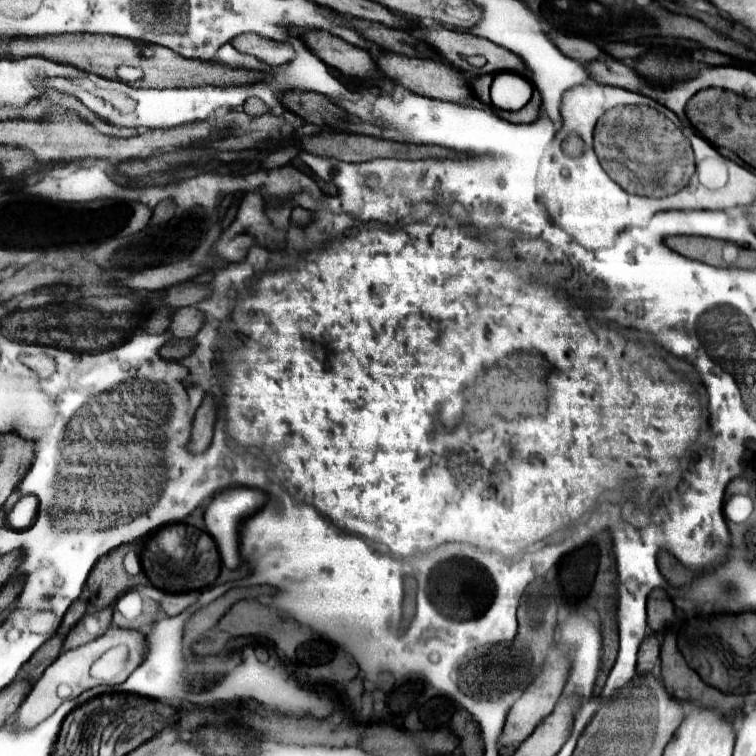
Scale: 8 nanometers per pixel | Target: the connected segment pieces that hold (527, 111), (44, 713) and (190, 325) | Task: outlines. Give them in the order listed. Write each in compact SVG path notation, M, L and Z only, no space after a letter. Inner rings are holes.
M535 91L533 93L533 99L521 109L521 111L511 111L511 113L505 113L505 111L497 111L497 115L499 117L503 117L503 119L507 119L507 121L515 121L515 123L531 123L531 121L535 121L537 119L537 115L539 115L539 103L541 103L541 99L539 99L539 93Z
M111 625L101 637L97 637L97 639L93 639L93 641L81 645L81 647L63 651L45 669L45 673L41 675L41 679L33 685L31 693L27 695L27 699L23 701L23 705L17 711L17 723L21 727L33 727L39 721L47 719L63 701L75 699L83 691L89 691L89 689L93 689L97 685L119 685L119 683L123 683L143 663L145 653L147 653L147 637L141 631L121 629L121 627L115 627L115 625ZM115 647L125 647L127 649L127 659L125 659L123 665L119 665L119 673L117 671L97 671L97 663L101 661L101 657L107 651L115 649Z
M181 307L181 309L175 311L173 323L171 323L169 329L175 337L189 339L189 337L195 337L199 333L203 323L205 323L205 313L203 311L195 309L195 307Z

